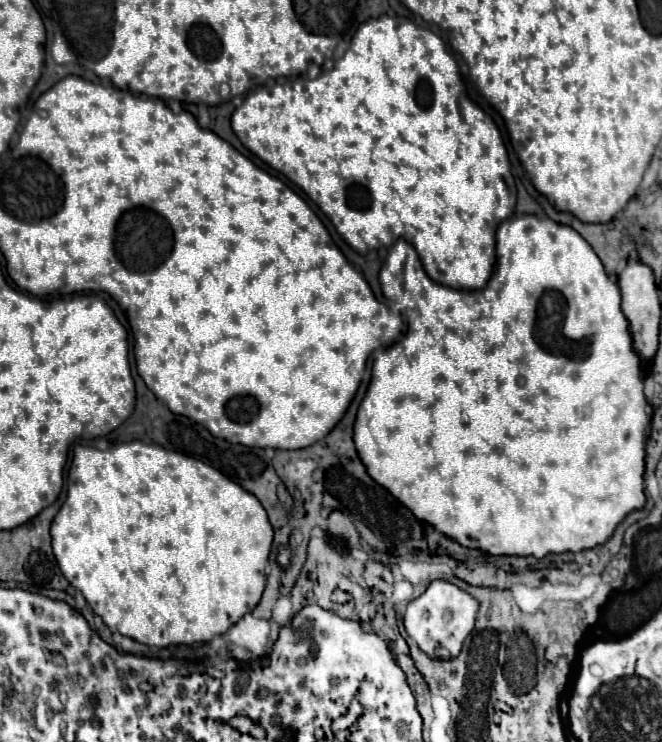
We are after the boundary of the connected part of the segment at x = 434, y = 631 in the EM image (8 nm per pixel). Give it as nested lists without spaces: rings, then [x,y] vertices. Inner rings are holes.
[[[435,580],[427,586],[427,590],[409,602],[405,610],[405,628],[407,634],[419,644],[419,648],[429,654],[431,658],[443,656],[443,658],[455,658],[461,652],[463,640],[469,636],[469,632],[475,626],[475,618],[479,612],[479,602],[463,592],[459,586],[447,582],[447,580]]]

